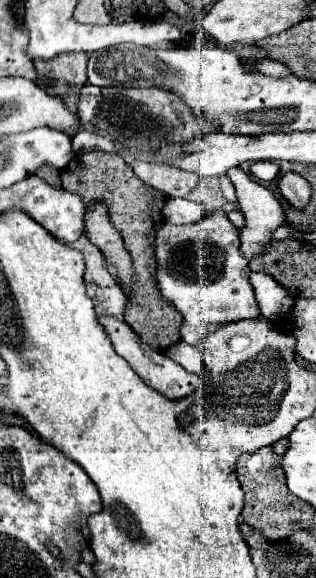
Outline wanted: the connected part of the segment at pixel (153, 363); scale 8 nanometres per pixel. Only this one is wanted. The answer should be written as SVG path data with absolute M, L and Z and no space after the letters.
M101 315L101 317L99 317L99 323L105 327L105 331L107 331L107 335L109 335L109 339L111 339L111 343L113 343L115 351L131 363L131 367L141 375L141 379L143 379L149 387L153 387L155 391L159 391L159 393L161 393L161 395L165 395L167 399L177 401L177 399L189 397L193 391L197 391L197 389L199 389L201 379L199 379L195 373L185 371L179 363L171 361L171 359L169 359L169 357L165 357L163 353L153 351L149 345L141 343L139 335L137 335L137 333L135 333L127 323L125 323L125 321L119 321L119 319L115 319L115 317Z

